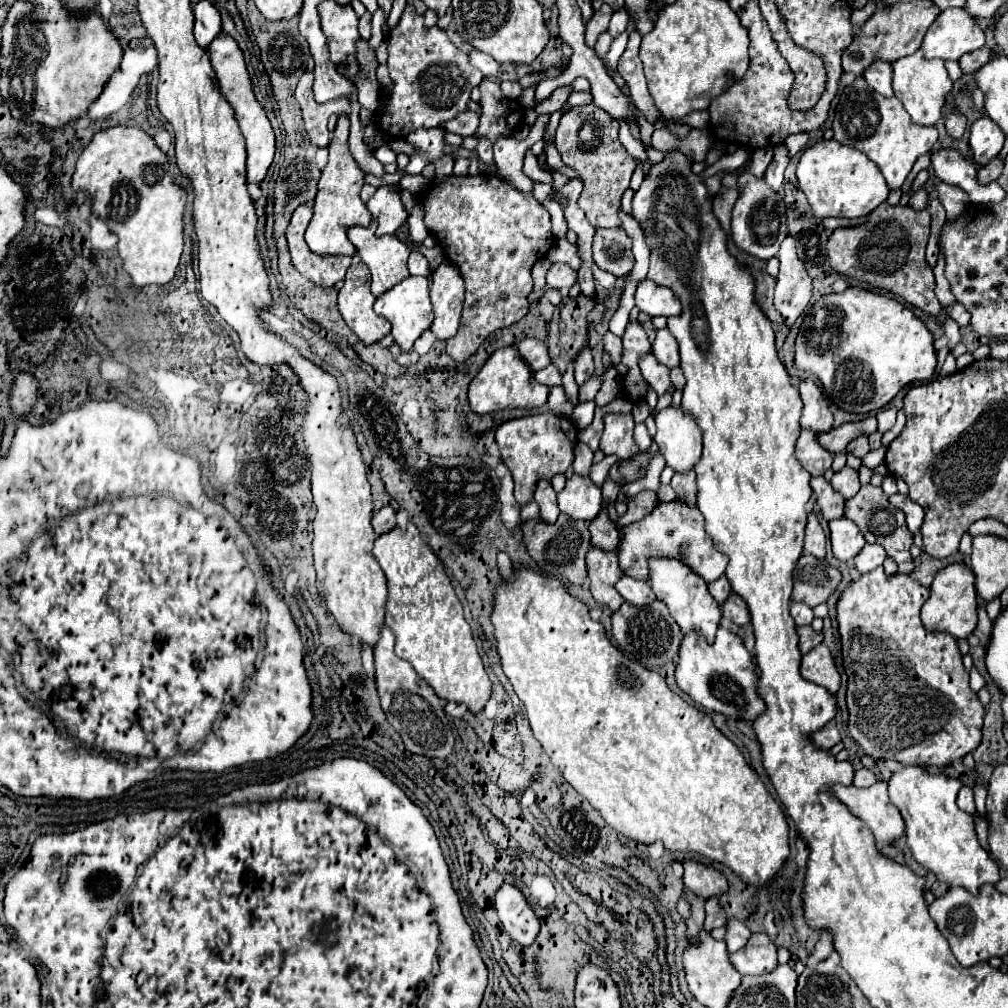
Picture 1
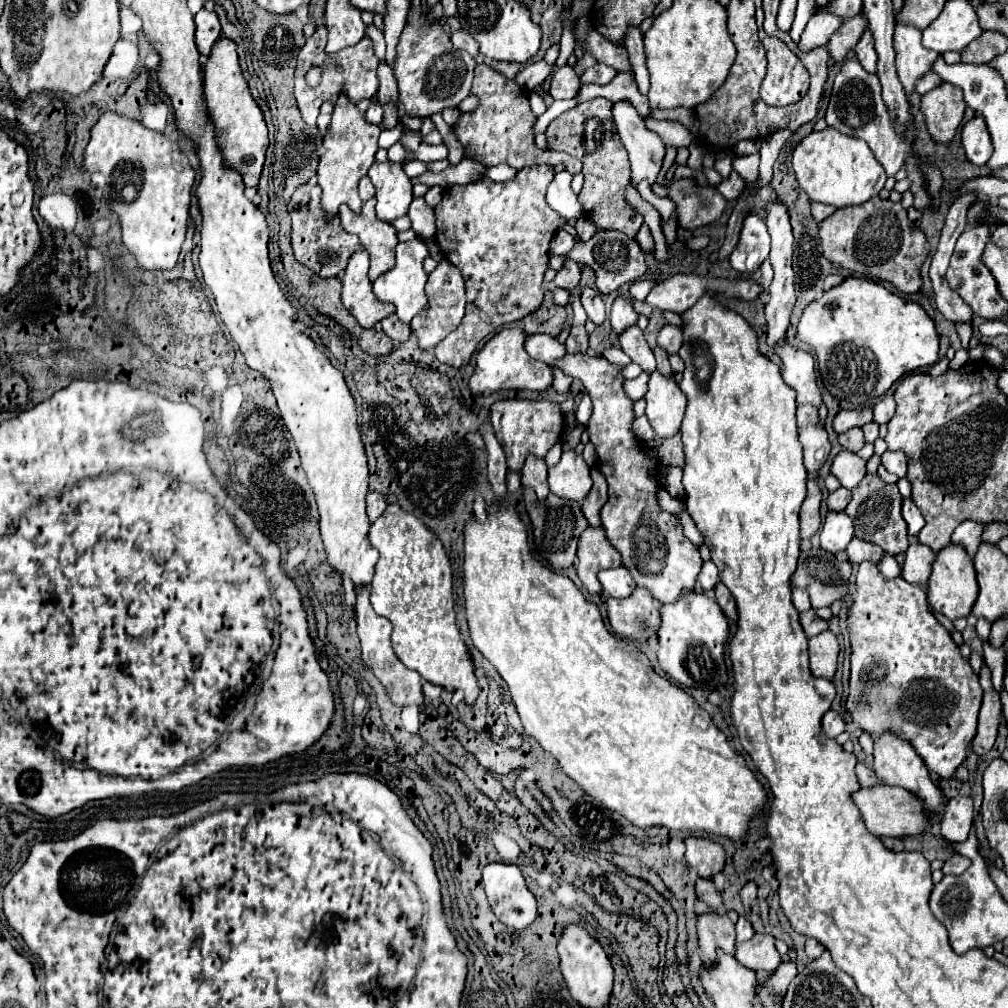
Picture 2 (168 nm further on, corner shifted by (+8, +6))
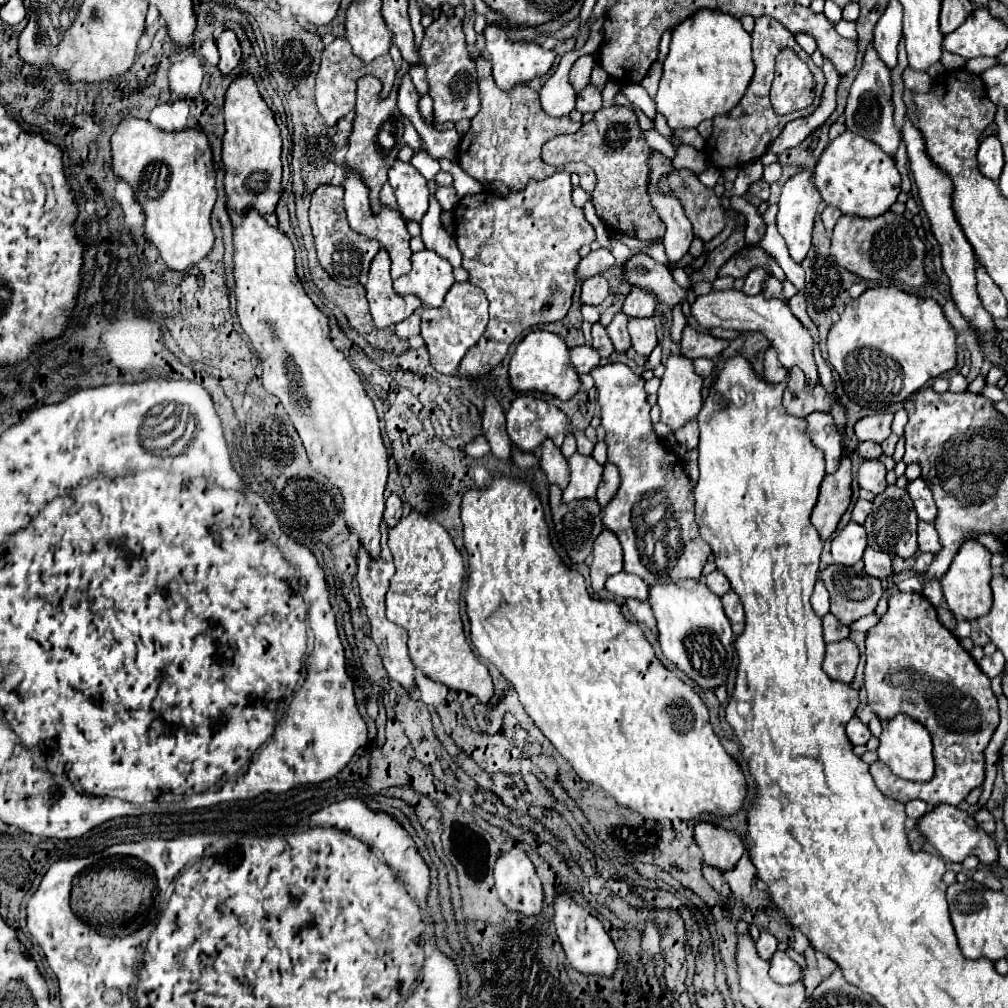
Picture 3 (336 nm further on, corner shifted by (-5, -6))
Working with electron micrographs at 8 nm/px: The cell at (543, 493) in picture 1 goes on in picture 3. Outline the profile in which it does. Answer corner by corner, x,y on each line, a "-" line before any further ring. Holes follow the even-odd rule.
544,440
544,444
542,444
540,466
542,466
542,470
544,470
550,484
560,486
560,490
564,490
568,486
568,480
570,480
568,462
564,460
560,448
556,448
552,444
552,440

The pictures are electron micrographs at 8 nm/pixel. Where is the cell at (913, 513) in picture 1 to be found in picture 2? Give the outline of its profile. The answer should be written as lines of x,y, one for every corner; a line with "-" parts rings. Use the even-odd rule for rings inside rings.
911,498
903,500
903,518
909,526
909,534
917,534
925,526
925,520
923,520
921,512
919,512
919,508
915,506
915,502

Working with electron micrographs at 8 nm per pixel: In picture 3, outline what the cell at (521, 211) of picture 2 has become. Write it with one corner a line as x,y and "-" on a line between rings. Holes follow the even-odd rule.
554,172
544,180
530,180
524,190
510,192
508,196
498,196
496,192
480,192
472,196
460,198
454,210
454,224
456,224
456,242
458,250
462,252
462,268
468,272
468,282
482,288
488,302
490,302
490,320
484,336
478,340
476,346
468,350
464,360
458,364
458,376
464,378
480,378
490,372
496,364
502,362
510,344
522,332
548,324
558,322
566,316
576,278
574,268
580,260
578,248
586,242
596,238
592,224
584,218
582,208
576,208
570,200
572,182
568,172

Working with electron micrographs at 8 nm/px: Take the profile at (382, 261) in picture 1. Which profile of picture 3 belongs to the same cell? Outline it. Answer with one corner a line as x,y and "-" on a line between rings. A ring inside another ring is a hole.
348,174
342,182
344,186
344,208
346,208
346,214
348,214
348,222
350,222
350,228
354,232
360,232
362,236
368,236
368,238
376,238
380,242
380,246
390,254
390,260
392,260
392,280
400,278
400,276
406,276
410,272
410,234
406,230
406,222
402,220
400,212
394,210
394,208
386,208
382,206
382,210
372,216
370,212
370,204
368,204
368,188
364,186
364,182
360,180
358,174

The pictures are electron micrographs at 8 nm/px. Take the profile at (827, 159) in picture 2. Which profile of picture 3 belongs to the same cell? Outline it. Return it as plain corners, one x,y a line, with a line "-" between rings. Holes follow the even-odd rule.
846,130
824,148
814,168
814,186
820,190
822,200
828,206
838,208
842,214
876,218
888,212
896,202
900,194
900,174
894,160
890,160
890,156
882,152
878,144

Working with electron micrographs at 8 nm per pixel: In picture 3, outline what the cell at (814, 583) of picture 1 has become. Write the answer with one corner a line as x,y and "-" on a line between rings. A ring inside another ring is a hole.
842,564
824,568
820,572
820,580
824,580
824,586
830,592
830,614
846,626
866,614
872,614
876,602
884,594
878,578

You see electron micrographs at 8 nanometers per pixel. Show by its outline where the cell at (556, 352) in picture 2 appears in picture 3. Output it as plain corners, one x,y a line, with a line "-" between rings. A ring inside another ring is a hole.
576,346
570,350
570,362
576,368
576,372
580,374
588,374
594,366
600,364
600,356
596,354
596,350
592,350
590,346

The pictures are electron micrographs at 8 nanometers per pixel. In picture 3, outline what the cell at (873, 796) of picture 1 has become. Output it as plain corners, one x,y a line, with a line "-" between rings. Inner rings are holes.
940,804
940,806
932,808
920,820
916,820
916,828
950,862
962,862
966,856
976,854
982,864
992,864
996,860
996,856
998,856
992,836
988,836
986,832
982,832
976,826
976,822
972,820
972,816
966,814
966,812
962,812
962,810
958,810
956,806

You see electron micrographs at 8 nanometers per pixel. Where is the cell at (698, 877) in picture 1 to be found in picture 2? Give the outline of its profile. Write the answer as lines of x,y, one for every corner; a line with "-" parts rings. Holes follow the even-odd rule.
689,836
685,838
685,846
687,846
687,852
685,852
687,864
695,868
701,878
711,878
713,874
723,870
725,850
721,844
703,836
697,836
697,838

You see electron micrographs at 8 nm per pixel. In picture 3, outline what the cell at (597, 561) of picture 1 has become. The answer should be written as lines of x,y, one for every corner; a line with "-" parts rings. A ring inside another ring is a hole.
604,530
596,542
594,542
594,550
592,550
592,566
590,566
590,580
592,580
592,588
594,592
604,590
606,580
612,574
622,572
624,564
622,564
622,548
620,542
616,538
614,532

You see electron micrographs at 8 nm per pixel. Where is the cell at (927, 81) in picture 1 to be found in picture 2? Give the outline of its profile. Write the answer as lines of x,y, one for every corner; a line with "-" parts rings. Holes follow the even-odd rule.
897,22
893,40
899,80
905,86
905,92
913,92
915,80
931,70
931,64
939,58
939,54
921,44
921,30
911,24

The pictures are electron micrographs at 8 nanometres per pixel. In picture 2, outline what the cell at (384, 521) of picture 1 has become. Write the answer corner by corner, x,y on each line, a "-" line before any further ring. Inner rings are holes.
369,492
367,494
367,516
371,522
375,522
385,512
385,496
381,492

